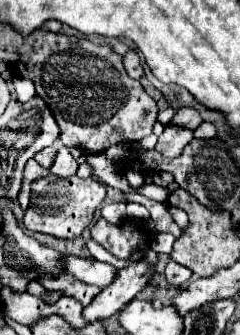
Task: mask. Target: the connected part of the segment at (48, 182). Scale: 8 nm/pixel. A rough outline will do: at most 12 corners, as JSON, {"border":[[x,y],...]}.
{"border":[[37,178],[23,224],[77,238],[105,200],[105,184]]}

